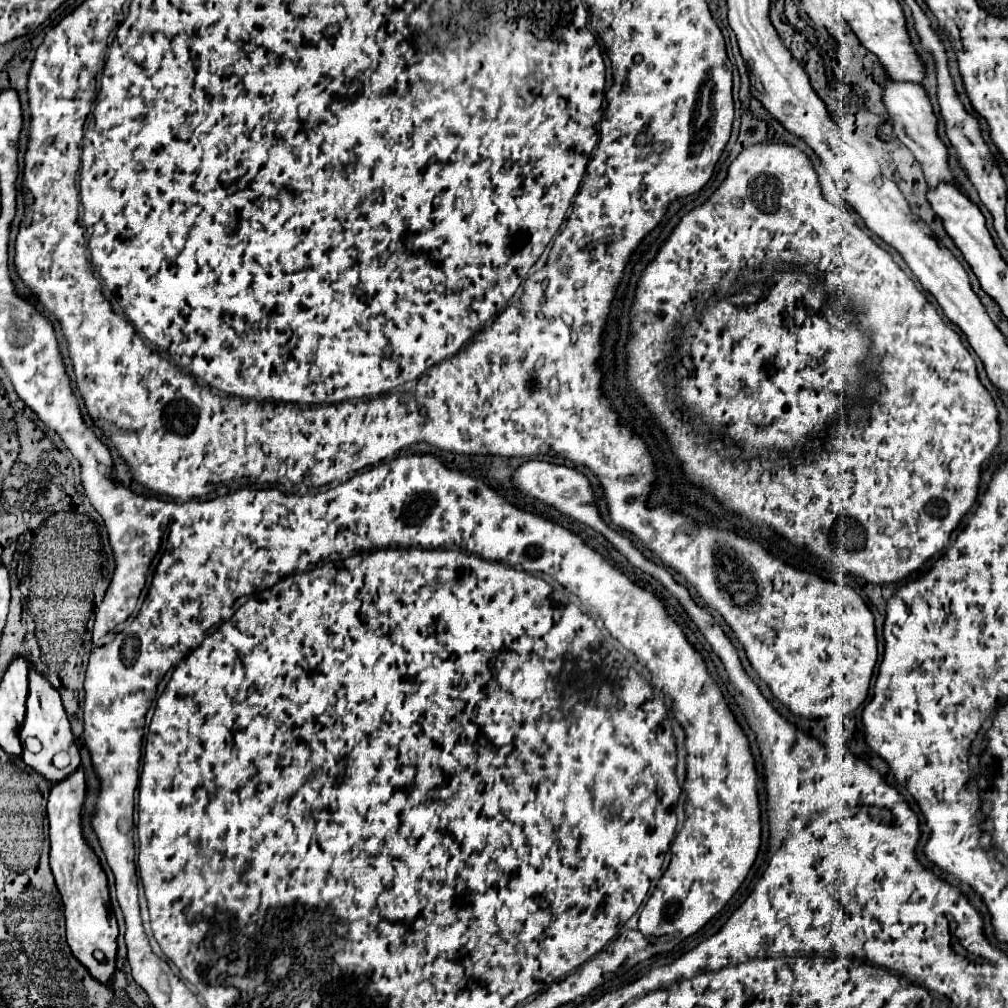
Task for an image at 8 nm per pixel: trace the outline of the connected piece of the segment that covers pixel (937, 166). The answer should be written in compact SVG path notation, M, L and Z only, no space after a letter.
M885 77L883 85L883 105L893 121L897 139L915 155L915 159L921 163L925 181L929 187L935 187L939 181L951 181L955 183L951 171L947 169L947 147L937 135L937 117L933 113L931 101L925 93L925 89L919 83L911 81L893 81Z

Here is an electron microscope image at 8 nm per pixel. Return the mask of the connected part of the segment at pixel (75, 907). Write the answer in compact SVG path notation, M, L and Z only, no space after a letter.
M75 769L65 781L57 781L51 787L47 817L49 817L49 839L51 839L51 871L55 875L57 889L65 905L67 921L67 943L73 955L89 969L93 977L103 983L111 981L117 955L117 921L109 905L107 875L99 863L99 857L83 837L81 809L87 795L87 779L83 769Z

